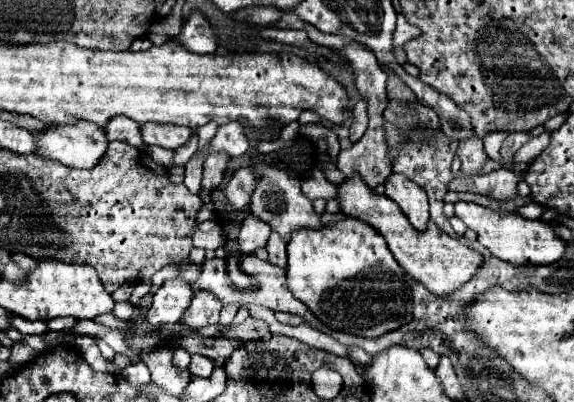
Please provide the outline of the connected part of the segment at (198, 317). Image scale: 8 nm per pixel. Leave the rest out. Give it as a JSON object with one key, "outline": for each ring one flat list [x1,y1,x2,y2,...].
{"outline":[[197,291,181,323,185,323,191,329,203,329,207,325,217,325,219,313,221,313,221,303,217,301,217,297,213,297,213,293,209,291]]}

